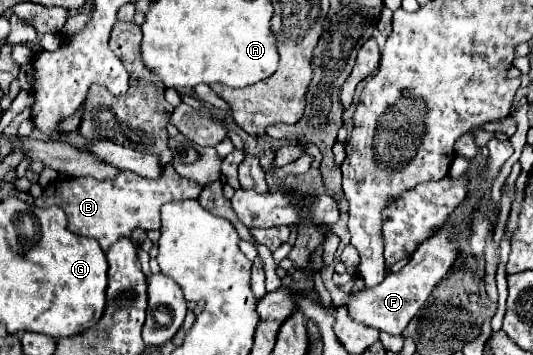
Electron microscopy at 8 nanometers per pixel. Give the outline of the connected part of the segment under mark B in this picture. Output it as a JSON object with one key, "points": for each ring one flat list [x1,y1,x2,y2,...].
{"points":[[172,165,164,167,164,175,160,179,144,179,140,175,136,175,134,171,118,171,118,175,114,179,92,179,92,177,58,177,56,181,52,181,50,185,44,187,42,197,38,197,34,201,36,207,50,207,50,205,58,205,64,209,66,217,68,217,68,229,76,235,82,237,92,237,100,243,100,247,104,251,108,251,108,247,112,247,120,237,132,237,134,229,142,229,142,231,150,231,150,229,158,229,160,227,160,207,168,201,174,199,198,199,202,187,196,181,184,179,180,175,176,175]]}

